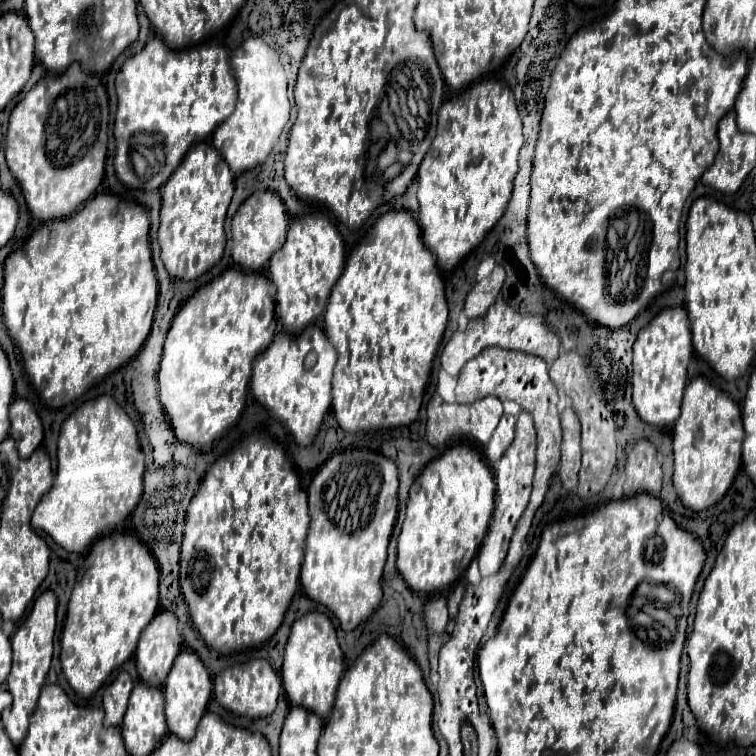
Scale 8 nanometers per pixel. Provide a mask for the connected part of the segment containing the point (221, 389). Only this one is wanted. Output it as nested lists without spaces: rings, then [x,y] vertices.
[[[230,268],[186,300],[172,320],[158,370],[160,404],[178,440],[204,450],[236,426],[246,404],[252,362],[272,342],[274,328],[274,286],[262,274]]]

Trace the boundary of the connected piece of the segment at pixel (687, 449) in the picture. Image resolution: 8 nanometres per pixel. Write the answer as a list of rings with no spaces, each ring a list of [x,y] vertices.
[[[694,378],[682,402],[682,414],[672,428],[674,438],[674,488],[682,504],[694,512],[716,504],[732,486],[740,468],[744,428],[738,404],[712,386],[706,378]]]

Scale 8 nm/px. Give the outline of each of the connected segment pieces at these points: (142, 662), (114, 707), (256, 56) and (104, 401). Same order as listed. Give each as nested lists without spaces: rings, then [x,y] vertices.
[[[160,610],[144,628],[136,648],[136,670],[142,682],[160,688],[172,668],[174,658],[180,654],[182,636],[174,612]]]
[[[120,672],[114,678],[114,682],[104,690],[104,712],[106,712],[104,726],[106,728],[110,728],[110,726],[120,728],[132,688],[134,688],[134,682],[132,682],[130,674],[128,672]]]
[[[248,38],[232,52],[230,66],[238,84],[238,102],[234,112],[216,128],[212,144],[224,156],[232,172],[246,172],[262,166],[276,146],[290,118],[290,100],[286,94],[286,74],[278,54],[274,48],[266,46],[262,38]]]
[[[102,394],[96,400],[86,402],[82,408],[78,408],[72,416],[64,420],[58,436],[56,460],[58,468],[54,476],[54,486],[36,506],[32,514],[32,526],[36,530],[46,532],[64,550],[72,554],[82,554],[90,550],[94,540],[118,530],[140,502],[144,490],[144,454],[138,444],[136,426],[110,394]]]

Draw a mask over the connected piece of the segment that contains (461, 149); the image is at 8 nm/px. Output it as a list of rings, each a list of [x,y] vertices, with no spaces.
[[[480,80],[472,84],[464,94],[444,102],[438,112],[438,132],[424,156],[418,170],[418,222],[422,228],[422,240],[430,252],[438,256],[442,270],[454,270],[494,228],[506,210],[512,196],[514,176],[518,172],[518,152],[524,144],[520,114],[512,96],[512,90],[498,80]]]

